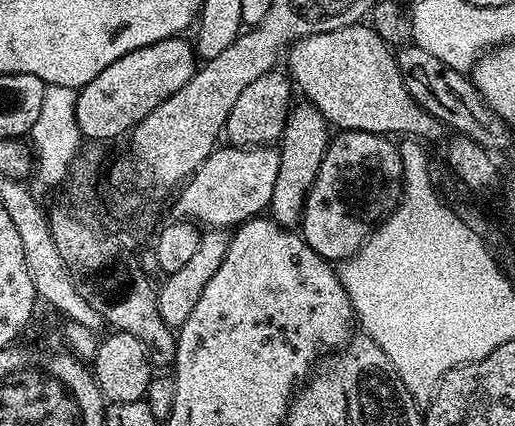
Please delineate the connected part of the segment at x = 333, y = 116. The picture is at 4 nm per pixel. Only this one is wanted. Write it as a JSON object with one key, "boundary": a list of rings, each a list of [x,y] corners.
{"boundary":[[[357,23],[304,37],[288,50],[286,65],[287,61],[293,86],[299,92],[301,89],[303,98],[322,111],[329,126],[340,131],[353,129],[381,135],[404,133],[400,135],[424,143],[445,140],[444,122],[427,113],[406,91],[393,46],[385,43],[371,24]]]}

